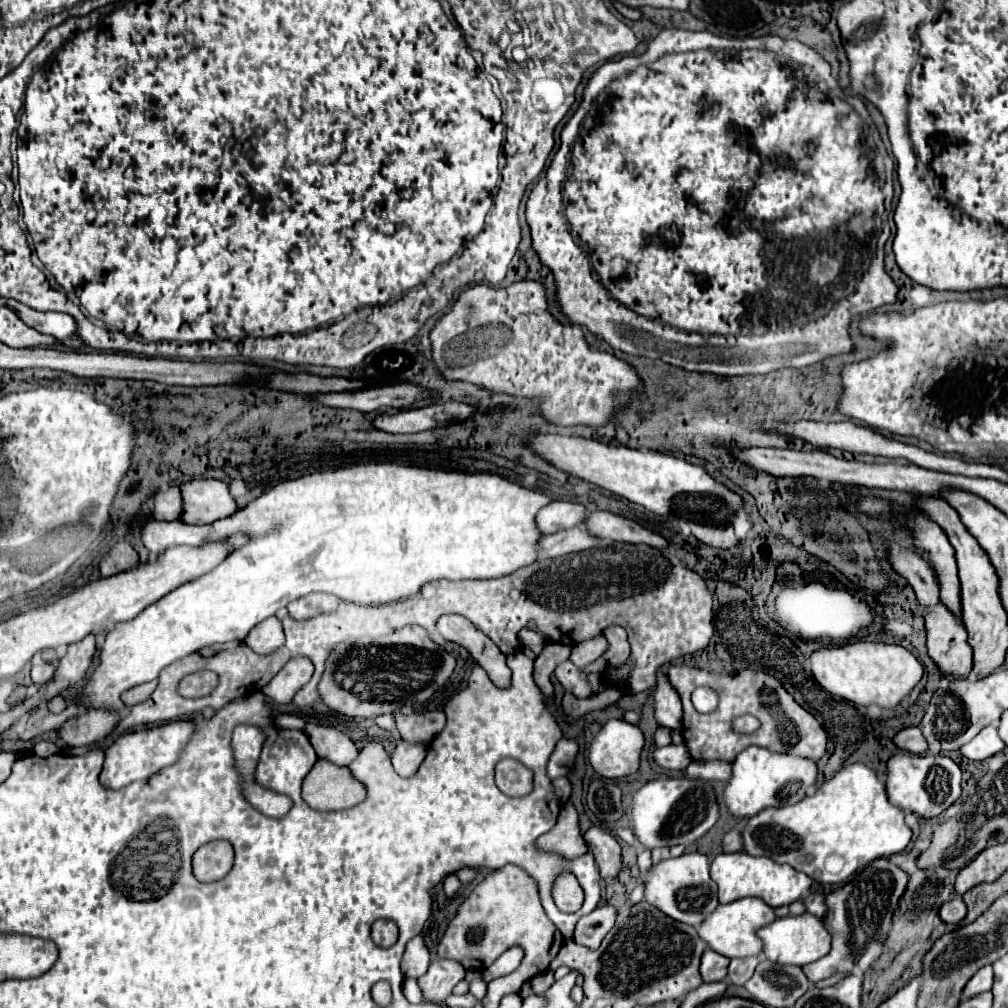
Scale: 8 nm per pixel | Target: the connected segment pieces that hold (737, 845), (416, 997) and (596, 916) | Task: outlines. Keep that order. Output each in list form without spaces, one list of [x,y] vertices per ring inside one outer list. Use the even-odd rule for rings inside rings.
[[[730,830],[724,836],[724,852],[740,852],[744,846],[742,842],[742,832],[740,830]]]
[[[406,978],[402,990],[404,990],[404,996],[406,996],[408,1002],[412,1002],[412,1004],[418,1004],[418,1002],[420,1002],[420,992],[422,992],[422,990],[420,990],[416,978]]]
[[[610,904],[598,906],[596,910],[592,910],[590,914],[582,916],[578,920],[576,930],[574,930],[574,942],[580,946],[586,946],[590,950],[598,948],[602,938],[614,926],[614,920],[616,920],[614,906],[610,906]]]

